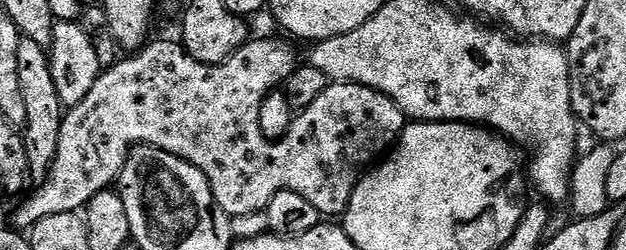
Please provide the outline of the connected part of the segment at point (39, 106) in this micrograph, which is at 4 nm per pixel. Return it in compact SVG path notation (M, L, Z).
M24 37L21 40L21 48L17 48L17 64L21 71L21 96L25 96L27 113L27 125L22 127L21 133L25 140L25 152L29 156L30 177L42 180L47 177L57 156L57 140L61 136L65 107L57 96L51 60L42 41Z

